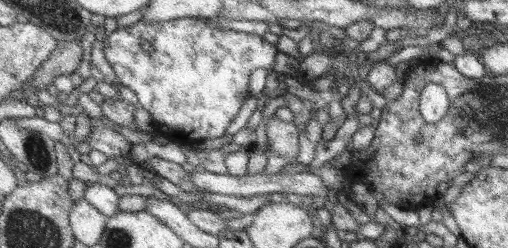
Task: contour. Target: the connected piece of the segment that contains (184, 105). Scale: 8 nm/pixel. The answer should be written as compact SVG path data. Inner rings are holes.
M179 18L176 20L169 20L168 22L151 22L146 24L141 20L133 24L132 26L127 26L126 28L118 28L114 31L109 38L105 41L105 54L107 60L111 63L111 66L116 73L117 79L126 88L134 91L138 98L138 102L148 111L148 114L152 117L156 129L160 133L165 133L168 135L181 134L185 138L191 138L196 144L201 144L202 141L212 138L223 137L226 128L240 110L244 101L249 98L249 76L257 68L264 68L264 70L272 71L274 68L274 62L276 60L277 48L276 45L266 42L261 36L256 36L255 34L246 34L245 32L234 32L234 30L222 30L219 28L218 24L212 22L212 19L208 18ZM148 41L148 46L150 46L150 52L147 53L142 49L142 42Z

